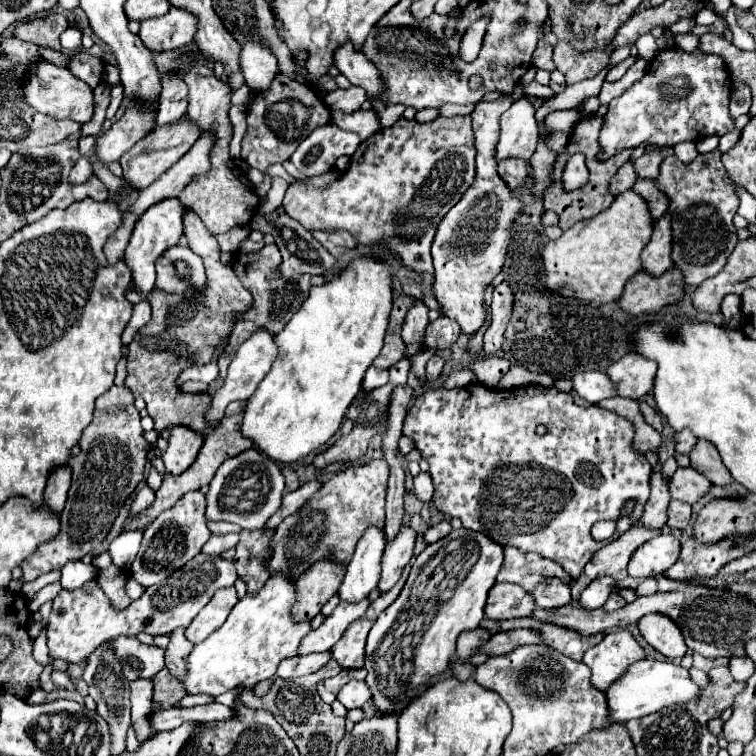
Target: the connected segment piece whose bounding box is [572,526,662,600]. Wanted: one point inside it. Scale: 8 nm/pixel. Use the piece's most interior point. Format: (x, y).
(612, 560)

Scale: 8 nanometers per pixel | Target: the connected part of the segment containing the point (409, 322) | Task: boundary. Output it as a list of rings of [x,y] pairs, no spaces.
[[[416,302],[406,316],[404,328],[402,328],[402,340],[406,344],[418,344],[424,346],[424,330],[428,328],[430,320],[428,320],[428,308],[424,306],[424,302]]]

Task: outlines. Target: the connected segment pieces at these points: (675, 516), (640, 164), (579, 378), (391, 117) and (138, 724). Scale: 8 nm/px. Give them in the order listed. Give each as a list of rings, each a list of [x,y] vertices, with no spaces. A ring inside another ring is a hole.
[[[670,502],[670,518],[668,518],[668,526],[672,528],[680,528],[684,530],[688,526],[688,520],[690,520],[690,506],[684,504],[684,502]]]
[[[648,150],[644,156],[640,156],[634,164],[636,164],[636,172],[638,178],[656,178],[660,172],[660,162],[664,160],[662,150]]]
[[[580,372],[572,376],[574,392],[590,404],[596,404],[604,398],[616,396],[616,390],[610,378],[604,372]]]
[[[372,102],[372,108],[378,112],[382,128],[392,126],[392,124],[394,124],[394,122],[396,122],[396,120],[402,116],[402,112],[404,112],[404,106],[402,106],[402,104],[386,106],[386,104],[382,104],[382,102]]]
[[[136,680],[130,684],[130,704],[132,704],[132,728],[138,734],[138,740],[146,740],[154,734],[148,726],[152,702],[152,680]]]

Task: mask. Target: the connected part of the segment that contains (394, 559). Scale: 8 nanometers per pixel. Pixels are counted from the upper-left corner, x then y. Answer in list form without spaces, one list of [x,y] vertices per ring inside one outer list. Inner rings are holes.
[[[402,526],[400,534],[392,538],[384,550],[382,556],[382,578],[380,578],[380,592],[388,592],[400,578],[404,566],[414,556],[414,544],[416,544],[418,532],[410,526]]]

